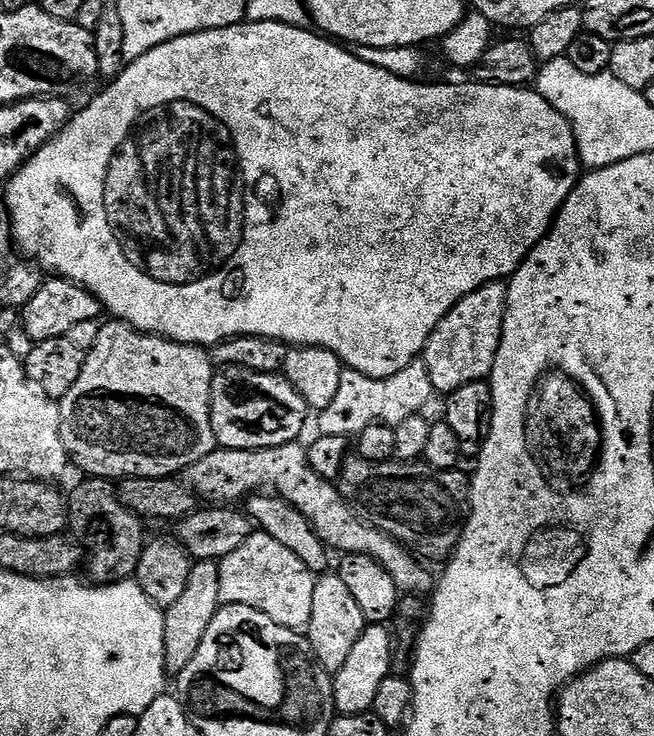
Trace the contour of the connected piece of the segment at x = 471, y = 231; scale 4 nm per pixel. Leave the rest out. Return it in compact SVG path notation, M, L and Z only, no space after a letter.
M258 21L258 22L256 22L256 23L251 23L251 22L243 22L243 23L241 23L241 24L236 24L236 25L232 25L232 26L226 26L226 27L225 27L225 28L220 28L220 29L206 29L206 30L205 30L205 31L204 31L204 32L194 32L194 33L186 33L186 35L184 35L184 36L180 36L180 37L174 37L174 38L173 38L173 39L172 39L172 40L170 40L170 41L166 41L166 43L164 43L164 44L162 44L162 45L158 45L158 46L157 46L157 48L154 48L154 49L150 49L150 50L149 50L149 52L148 52L148 53L146 53L146 54L142 54L142 56L141 56L141 57L140 57L140 58L138 58L138 59L137 59L137 60L136 60L136 61L134 61L134 62L132 62L132 63L129 63L129 64L128 64L128 65L127 65L127 67L125 67L125 69L124 69L124 71L123 71L123 72L121 72L121 73L120 73L120 75L119 75L119 76L117 76L117 77L116 77L116 79L115 79L115 80L113 80L113 81L111 81L111 83L109 83L109 84L108 84L108 85L107 85L107 87L108 87L108 89L106 89L106 90L105 90L105 92L104 92L104 93L102 93L102 94L101 94L101 96L96 96L96 97L94 97L94 98L93 98L93 100L92 100L92 101L90 101L90 102L89 102L89 104L88 104L88 105L86 105L86 106L85 106L85 108L84 108L84 109L82 109L82 110L81 110L81 112L80 112L80 109L79 109L79 111L77 111L77 112L76 112L76 113L75 113L75 115L73 115L73 117L72 117L72 119L71 119L71 120L69 120L69 121L68 121L68 124L67 124L67 126L65 126L65 127L64 127L64 128L63 128L63 129L62 129L62 130L61 130L61 131L60 131L60 132L57 132L57 133L56 133L56 136L55 136L55 138L54 138L54 139L53 139L53 140L51 140L51 141L50 141L50 142L46 142L46 143L45 143L45 144L44 144L44 145L42 145L42 146L41 146L41 148L39 148L39 150L38 150L38 151L36 151L36 152L35 152L35 154L34 154L34 155L32 155L32 156L31 156L31 157L30 157L30 158L29 158L29 160L27 160L27 161L26 161L26 162L25 162L25 163L24 163L24 164L23 164L23 166L21 166L21 168L20 168L20 169L19 169L19 170L18 170L18 171L17 171L17 172L15 172L15 173L14 173L14 174L13 174L13 175L12 175L12 179L11 179L11 180L9 180L9 181L8 181L8 183L7 183L7 185L6 185L6 191L8 191L8 193L6 193L6 194L5 194L5 196L4 196L4 204L5 204L5 206L6 206L6 207L8 207L8 216L9 216L9 218L10 218L10 219L12 219L12 236L13 236L13 237L12 237L12 236L11 236L11 239L12 239L12 240L13 240L13 241L14 241L14 244L15 244L15 240L14 240L14 239L16 239L16 244L17 244L17 246L18 246L18 247L20 247L20 248L21 248L21 250L22 250L22 251L24 251L24 252L25 252L25 254L26 254L26 255L28 255L28 256L25 256L25 257L27 257L27 259L28 259L28 260L29 260L29 261L32 261L32 262L35 262L35 263L37 263L37 264L39 264L39 265L40 265L40 267L41 267L41 268L43 268L43 269L45 269L45 270L47 270L47 271L48 271L48 272L49 272L49 273L52 273L52 274L55 274L55 275L56 275L56 276L57 276L57 277L60 277L60 278L63 278L63 279L66 279L66 280L73 280L73 281L74 281L74 282L75 282L75 284L80 284L80 285L82 285L82 287L83 287L83 288L88 288L88 289L90 289L90 290L91 290L91 291L92 291L92 293L93 293L93 294L94 294L94 295L96 295L96 297L97 297L97 298L99 298L99 299L100 299L100 302L101 302L101 305L103 305L103 307L104 307L104 308L105 308L105 309L107 309L107 311L108 311L108 308L109 308L109 310L110 310L110 311L112 311L112 312L113 312L113 314L114 314L114 315L116 315L116 317L115 317L115 319L116 319L116 320L117 320L117 321L120 321L120 322L123 322L123 323L125 323L125 324L127 324L127 325L128 325L128 327L129 327L129 329L132 329L132 330L135 330L135 331L136 331L136 328L137 328L137 330L138 330L138 331L140 331L140 332L153 332L153 334L154 334L154 335L156 335L156 336L160 336L160 337L156 337L156 338L163 338L163 339L164 339L164 340L174 340L174 341L176 341L176 343L177 343L177 344L190 344L190 345L193 345L193 346L211 346L211 345L214 345L214 344L220 344L220 343L221 343L221 342L223 342L223 341L224 341L224 340L230 340L230 339L232 339L232 337L233 337L233 336L265 336L265 337L266 337L266 338L270 338L270 339L271 339L271 340L281 340L281 342L283 342L283 343L284 343L284 344L287 344L287 345L289 345L289 346L299 346L299 345L301 345L301 344L305 344L305 345L306 345L306 346L318 346L318 347L320 347L320 348L329 348L329 350L331 350L331 351L332 351L332 352L333 352L333 353L334 353L334 354L338 354L338 358L339 358L339 359L340 359L340 360L341 360L341 362L342 362L342 363L343 363L343 364L344 364L344 367L345 367L345 369L348 369L348 370L351 370L351 371L353 371L353 372L361 372L361 373L362 373L362 374L366 374L366 375L367 375L367 376L369 376L369 377L370 377L370 378L390 378L390 374L398 374L398 370L406 370L406 366L410 366L410 365L411 365L411 364L413 364L413 363L414 363L414 362L415 362L415 360L416 360L416 359L417 359L417 358L418 358L418 357L419 357L419 356L420 356L420 355L421 355L421 353L423 353L423 351L424 351L424 347L425 347L425 346L426 346L426 342L427 342L427 341L428 341L428 339L429 339L429 338L430 338L430 334L434 334L434 330L435 330L435 329L436 329L436 327L437 327L437 326L438 326L438 322L442 322L442 318L446 318L446 314L450 314L450 310L454 310L454 306L458 306L458 302L462 302L462 298L466 298L466 294L474 294L474 290L478 290L478 289L479 289L479 288L481 288L481 287L482 287L482 286L486 286L486 285L487 285L487 284L491 284L491 283L493 283L493 282L504 282L504 281L507 281L507 280L508 280L508 279L509 279L509 278L511 278L511 277L512 277L512 275L514 275L514 274L515 274L515 273L516 273L516 272L517 272L517 270L519 270L519 268L520 268L520 263L521 263L521 262L522 262L522 261L523 261L523 260L525 260L525 258L527 258L527 256L528 256L528 255L529 255L529 254L531 254L531 252L532 252L532 251L533 251L533 250L534 250L534 246L535 246L535 245L536 245L536 243L538 243L538 241L540 241L540 240L541 240L541 239L542 239L542 237L544 237L544 236L545 236L545 235L546 235L546 234L547 234L547 232L548 232L548 230L549 230L549 228L551 228L551 226L552 226L552 221L553 221L553 220L555 220L555 219L556 219L556 213L557 213L557 212L559 212L559 210L560 210L560 207L561 207L561 206L563 206L563 204L564 204L564 203L565 203L565 202L566 202L566 198L567 198L567 197L568 197L568 195L569 195L569 194L570 194L570 193L571 193L571 192L572 192L572 191L573 191L573 190L574 190L574 186L575 186L575 185L576 185L576 184L577 184L577 183L578 183L578 181L580 181L580 178L581 178L581 175L582 175L582 165L581 165L581 162L580 162L580 155L579 155L579 154L578 154L578 146L577 146L577 145L576 145L576 139L575 139L575 138L574 138L574 130L573 130L573 129L572 129L572 127L571 127L571 126L570 126L570 122L566 122L566 118L562 118L562 114L558 114L558 110L554 110L554 106L550 106L550 102L546 102L546 98L542 98L542 97L541 97L541 96L540 96L540 93L539 93L539 92L537 92L537 91L535 91L535 90L533 90L533 89L532 89L532 88L531 88L531 87L528 87L528 86L525 86L525 87L523 87L523 88L511 88L511 87L510 87L510 86L506 86L506 85L505 85L505 84L485 84L485 83L483 83L483 82L475 82L475 83L476 83L476 84L419 84L419 83L420 83L420 82L421 82L421 81L420 81L420 80L419 80L419 79L416 79L416 78L415 78L415 79L408 79L408 78L406 78L406 77L400 77L400 76L399 76L399 75L398 75L398 74L392 74L392 73L391 73L391 72L389 72L389 70L384 70L384 69L380 69L380 68L379 68L379 67L378 67L378 66L376 66L376 65L371 65L371 64L370 64L370 62L366 62L366 61L364 61L364 60L363 60L363 58L362 58L362 57L360 57L360 55L358 55L358 54L357 54L357 53L356 53L356 52L355 52L355 51L352 51L352 50L349 50L349 49L348 49L348 48L347 48L347 47L345 47L345 45L344 45L344 44L343 44L343 43L340 43L340 42L337 42L337 41L335 41L335 40L333 40L333 39L331 39L331 38L329 38L329 37L327 37L327 36L325 36L325 35L323 35L323 34L321 34L321 33L320 33L320 32L319 32L319 31L316 31L316 30L309 30L309 29L308 29L308 28L307 28L307 27L296 27L296 26L294 26L294 25L286 25L286 24L283 24L283 23L282 23L282 22L280 22L280 21Z

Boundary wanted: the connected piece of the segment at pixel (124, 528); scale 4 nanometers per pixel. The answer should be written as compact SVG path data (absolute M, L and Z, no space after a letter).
M84 478L67 501L71 535L86 553L87 579L96 586L133 579L144 553L146 524L120 499L117 485L103 478Z

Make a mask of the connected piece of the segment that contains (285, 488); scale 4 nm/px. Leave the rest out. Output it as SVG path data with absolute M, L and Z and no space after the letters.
M293 442L256 450L217 447L215 452L206 454L206 458L194 462L186 469L186 483L201 501L212 506L232 506L240 502L236 500L243 501L261 490L271 490L280 499L295 505L312 523L312 529L320 535L320 539L329 549L336 551L337 548L340 554L366 554L386 566L390 578L394 578L401 593L427 593L433 587L434 576L423 568L425 565L405 545L385 534L381 528L361 519L354 511L353 505L344 499L339 487L314 471L308 457L308 449L303 443Z

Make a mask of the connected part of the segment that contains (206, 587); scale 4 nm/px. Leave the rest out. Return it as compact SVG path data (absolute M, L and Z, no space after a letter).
M197 560L190 570L190 578L186 581L186 590L164 612L164 657L169 677L180 675L186 666L190 666L194 654L198 654L198 646L202 646L202 638L206 638L206 630L210 630L210 622L214 622L222 605L218 598L218 578L220 566L214 560Z

